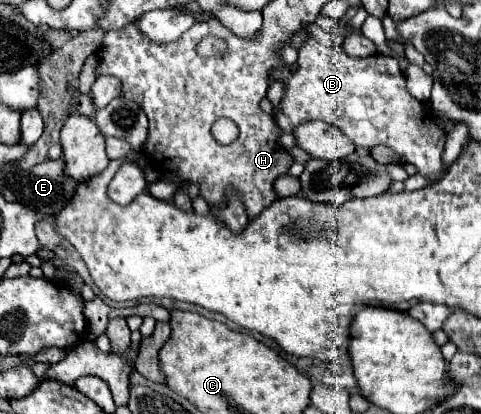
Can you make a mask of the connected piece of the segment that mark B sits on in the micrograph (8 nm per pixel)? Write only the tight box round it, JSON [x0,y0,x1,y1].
[275,36,447,176]

